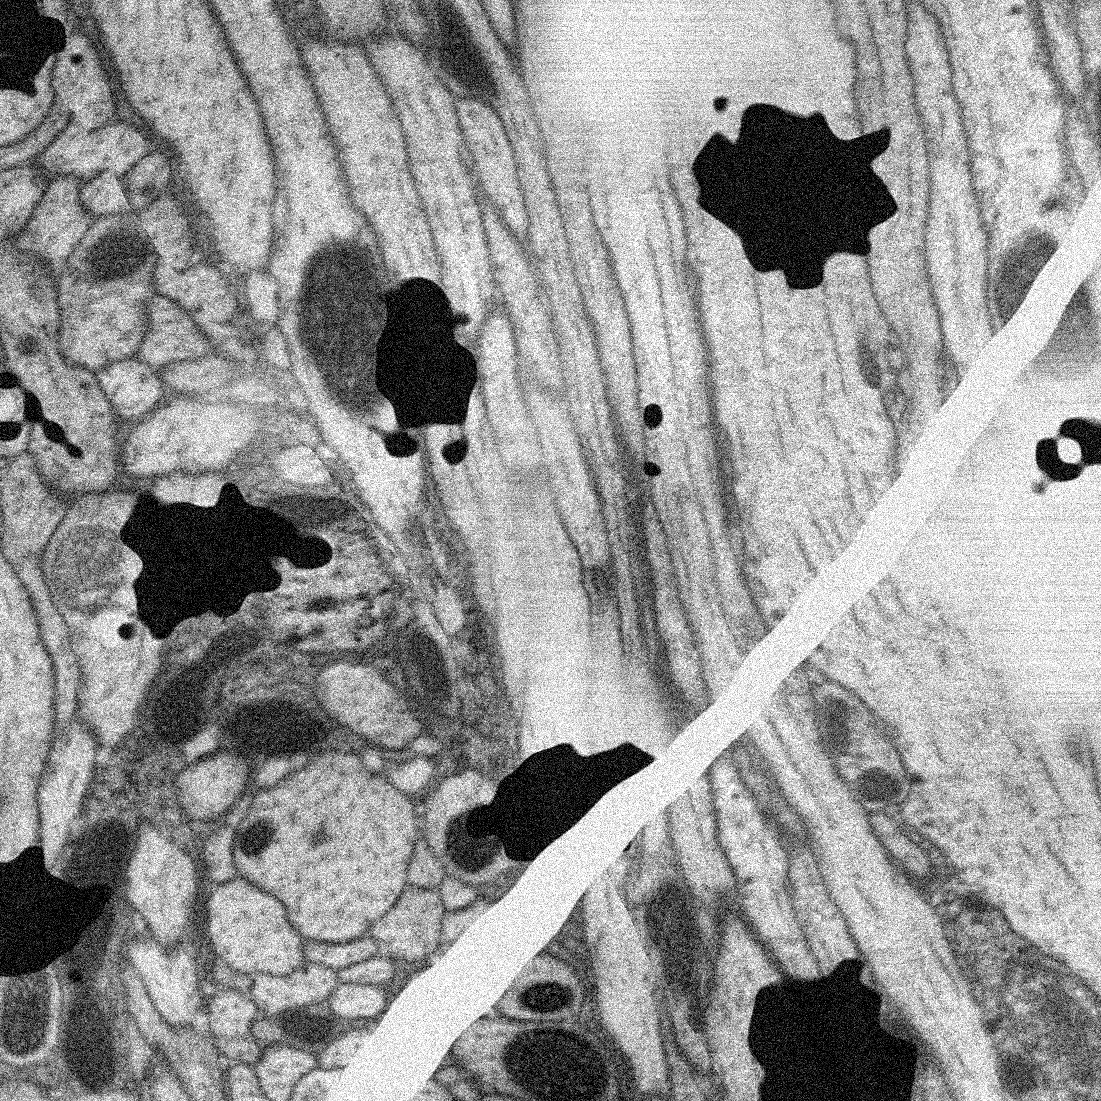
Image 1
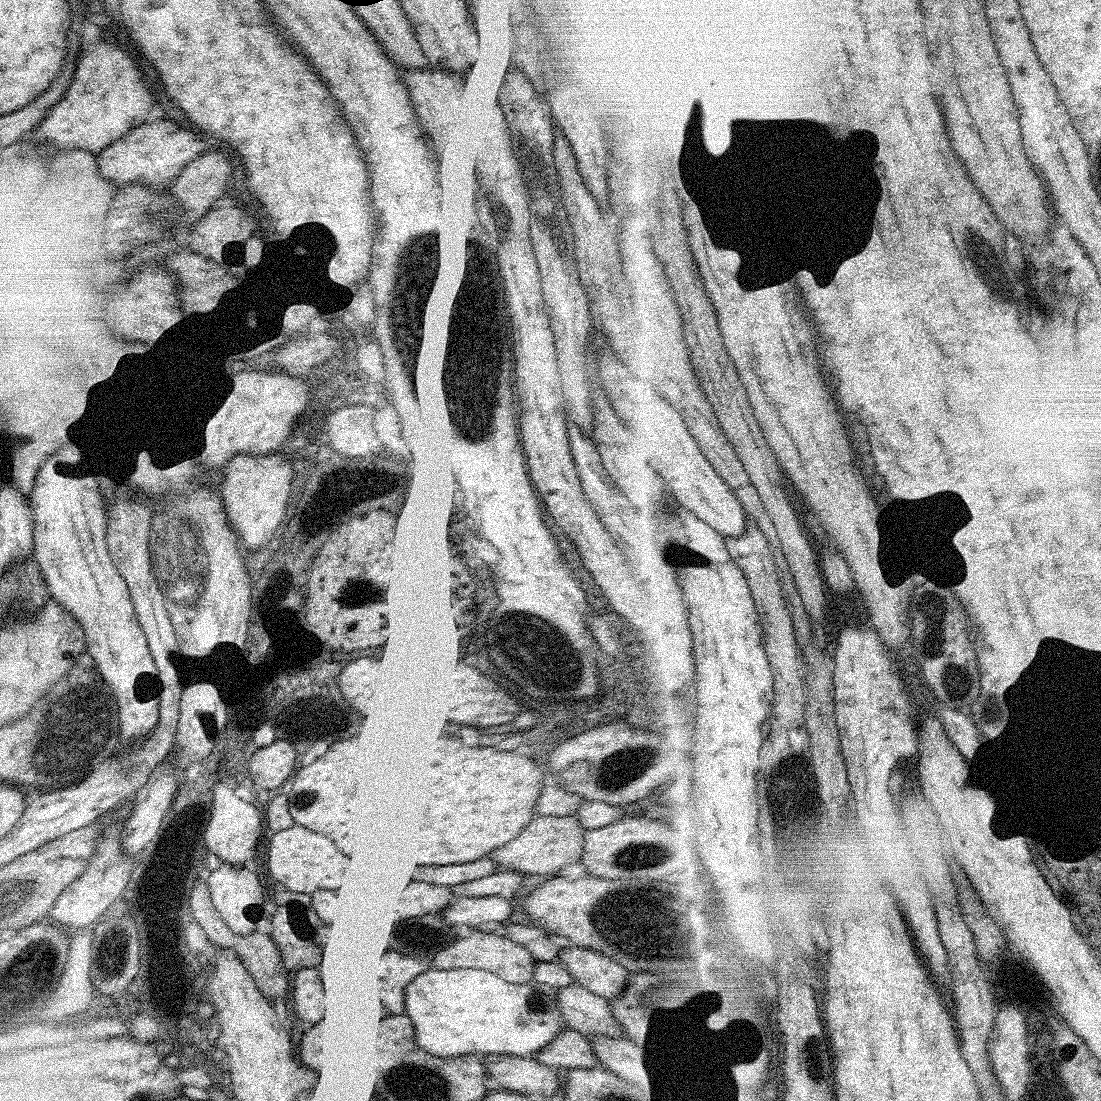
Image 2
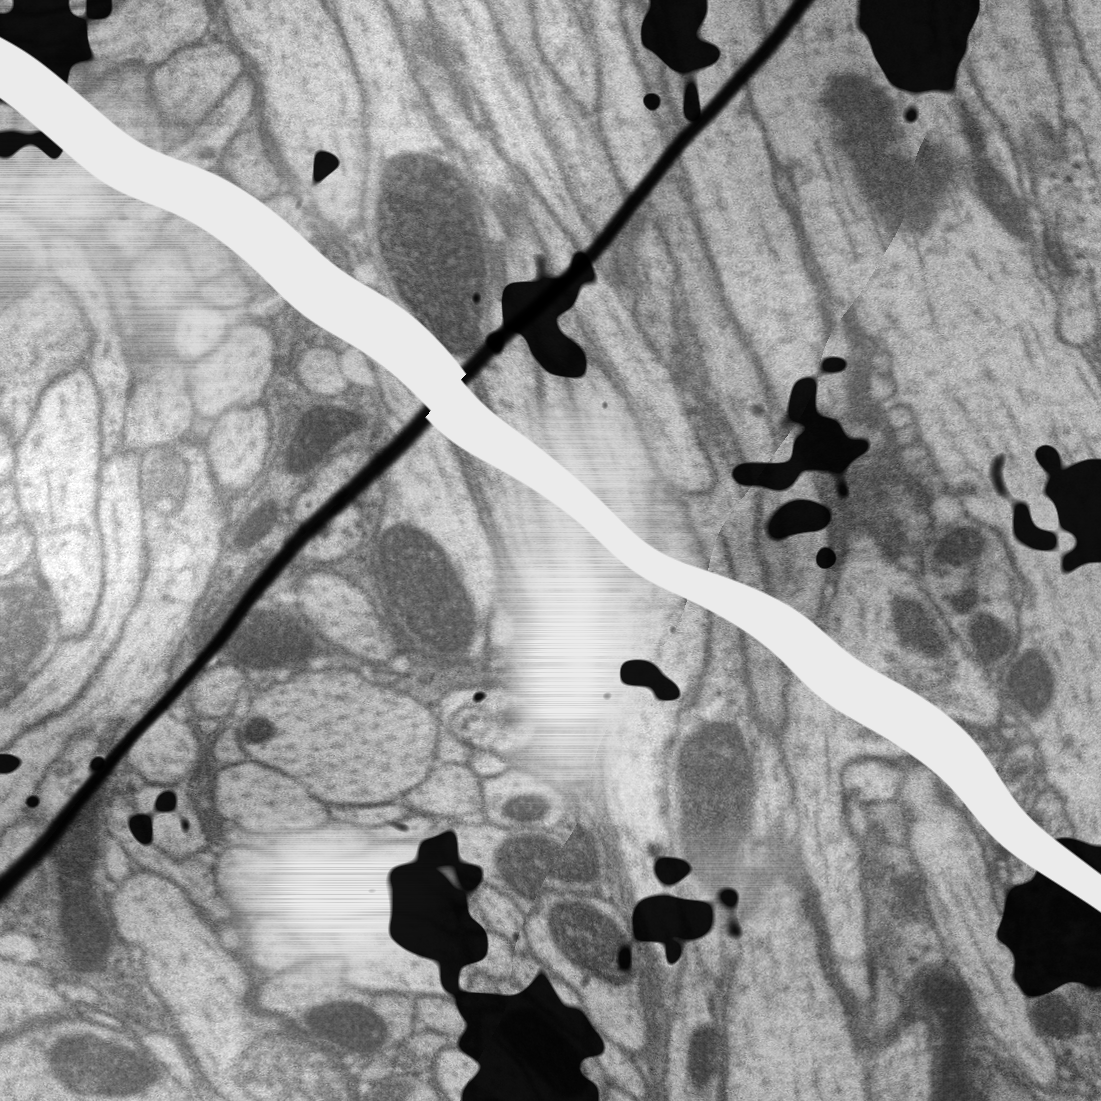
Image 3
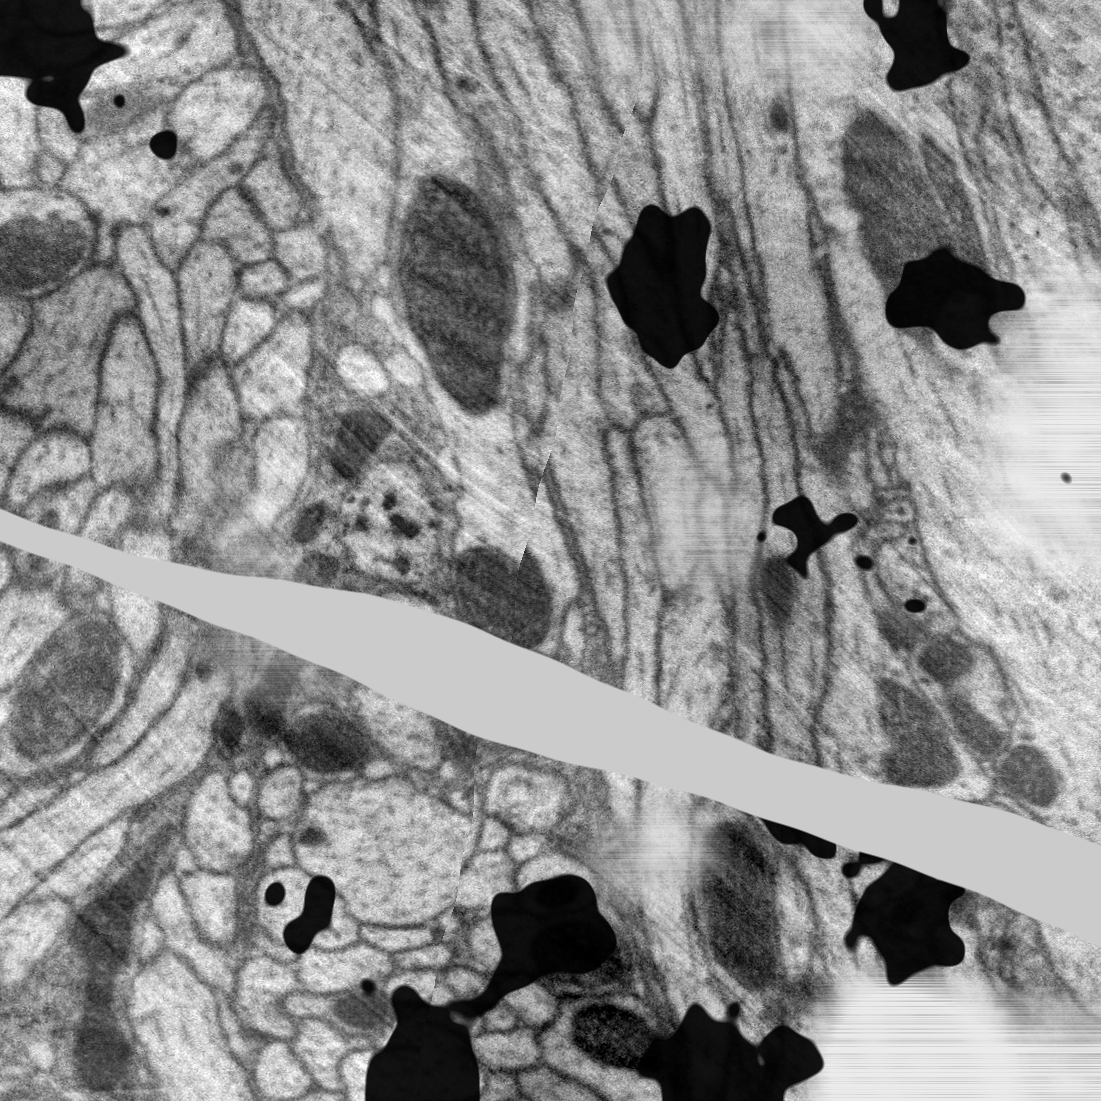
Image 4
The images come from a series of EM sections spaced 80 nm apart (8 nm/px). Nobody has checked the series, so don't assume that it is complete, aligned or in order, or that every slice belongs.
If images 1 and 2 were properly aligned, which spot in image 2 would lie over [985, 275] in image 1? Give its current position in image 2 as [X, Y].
[1091, 172]

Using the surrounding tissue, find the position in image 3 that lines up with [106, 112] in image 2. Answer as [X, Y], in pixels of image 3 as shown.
[176, 13]

